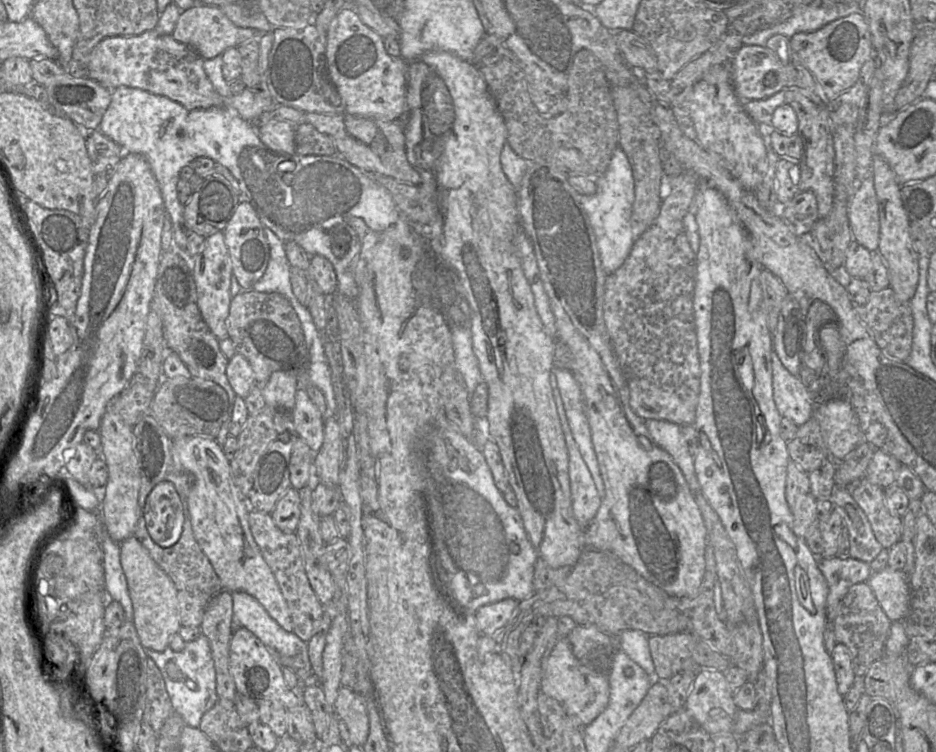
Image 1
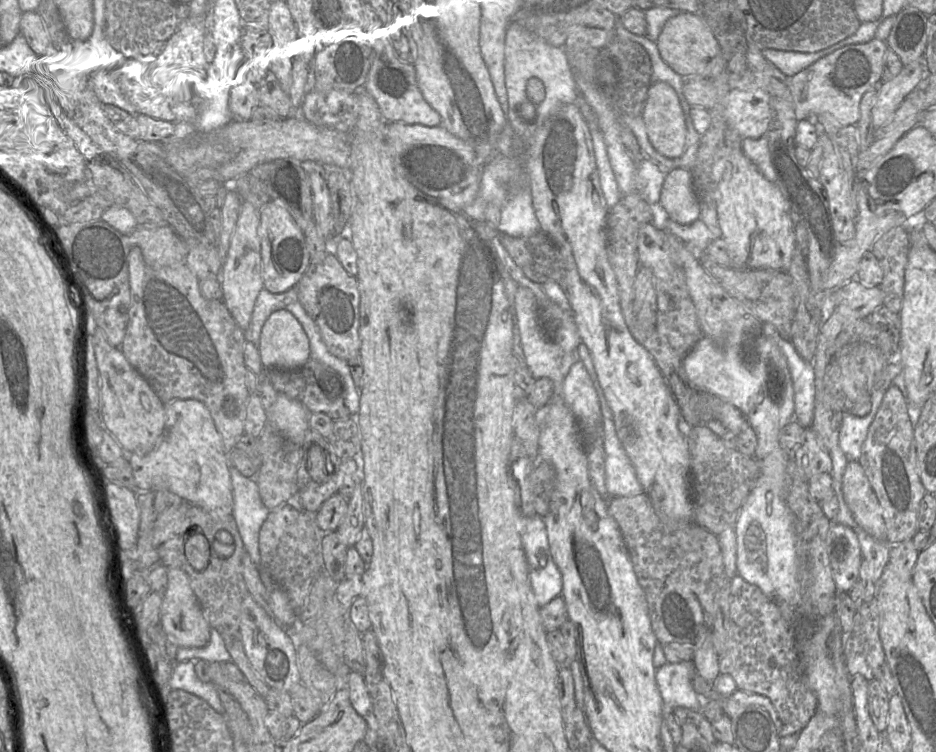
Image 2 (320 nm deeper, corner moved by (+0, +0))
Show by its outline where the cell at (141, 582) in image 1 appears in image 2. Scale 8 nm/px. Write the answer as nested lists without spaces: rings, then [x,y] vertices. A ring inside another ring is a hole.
[[[168,568],[168,582],[161,606],[160,624],[171,640],[181,647],[204,647],[210,638],[210,625],[203,616],[186,573],[178,568]]]

